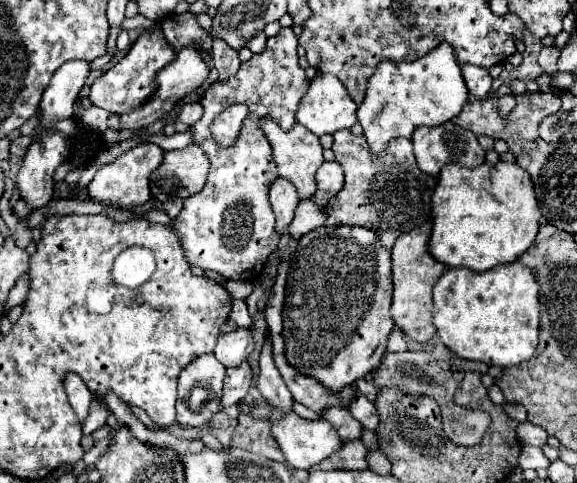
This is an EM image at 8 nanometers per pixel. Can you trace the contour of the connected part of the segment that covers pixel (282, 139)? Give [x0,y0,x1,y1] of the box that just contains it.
[260,117,324,199]

